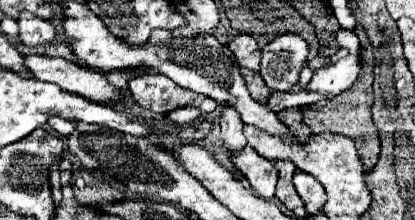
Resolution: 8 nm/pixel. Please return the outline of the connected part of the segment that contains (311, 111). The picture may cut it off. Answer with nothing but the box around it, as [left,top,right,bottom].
[302,52,380,172]

